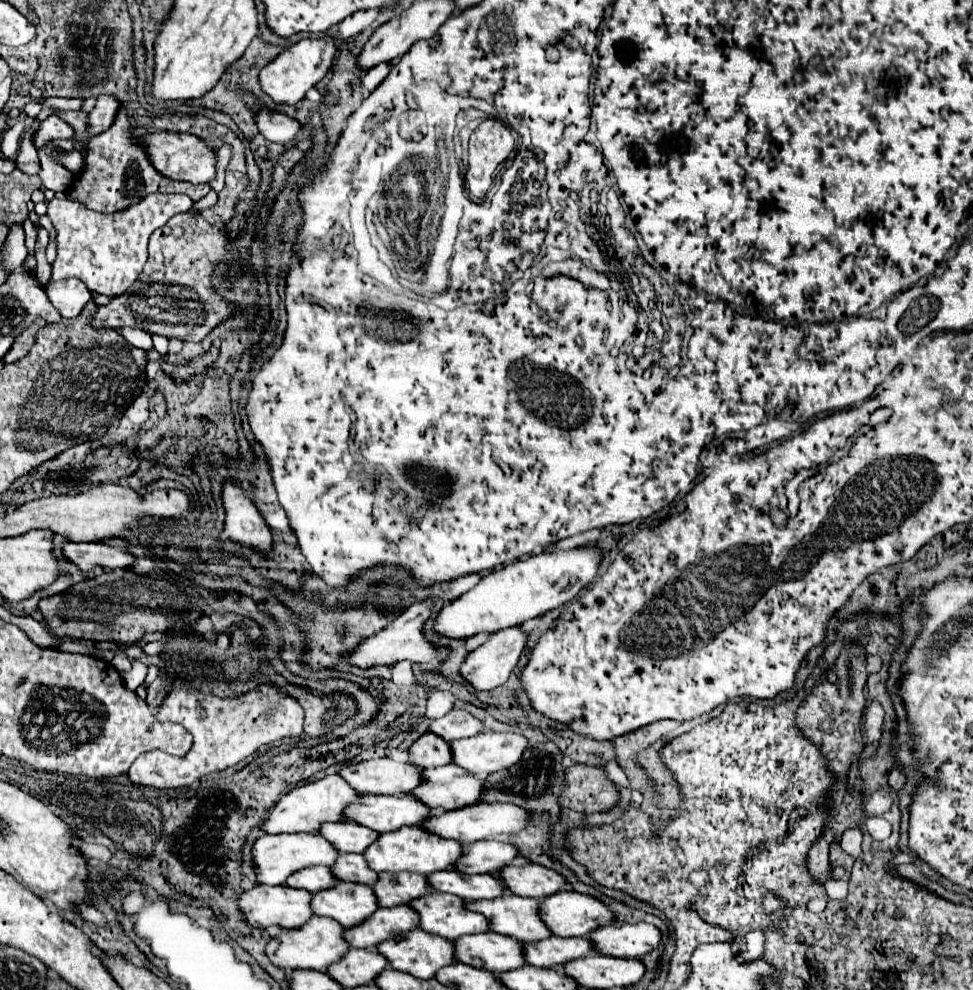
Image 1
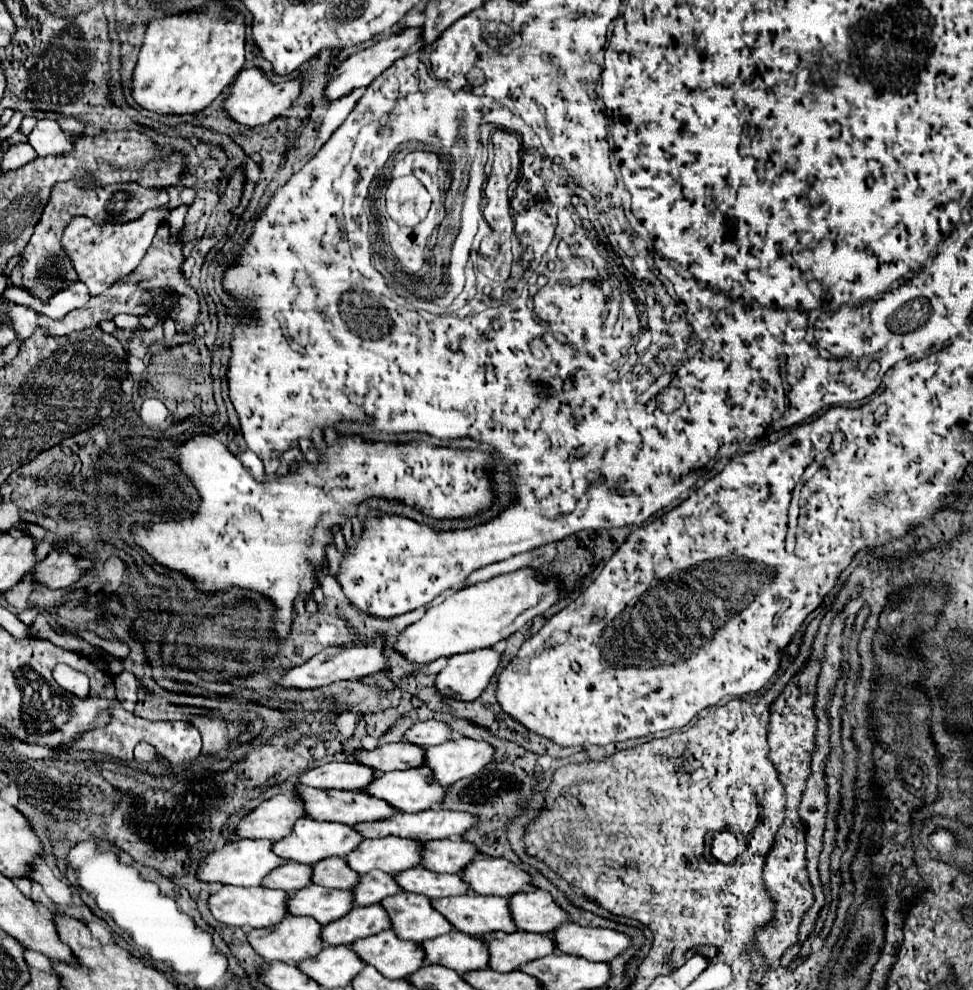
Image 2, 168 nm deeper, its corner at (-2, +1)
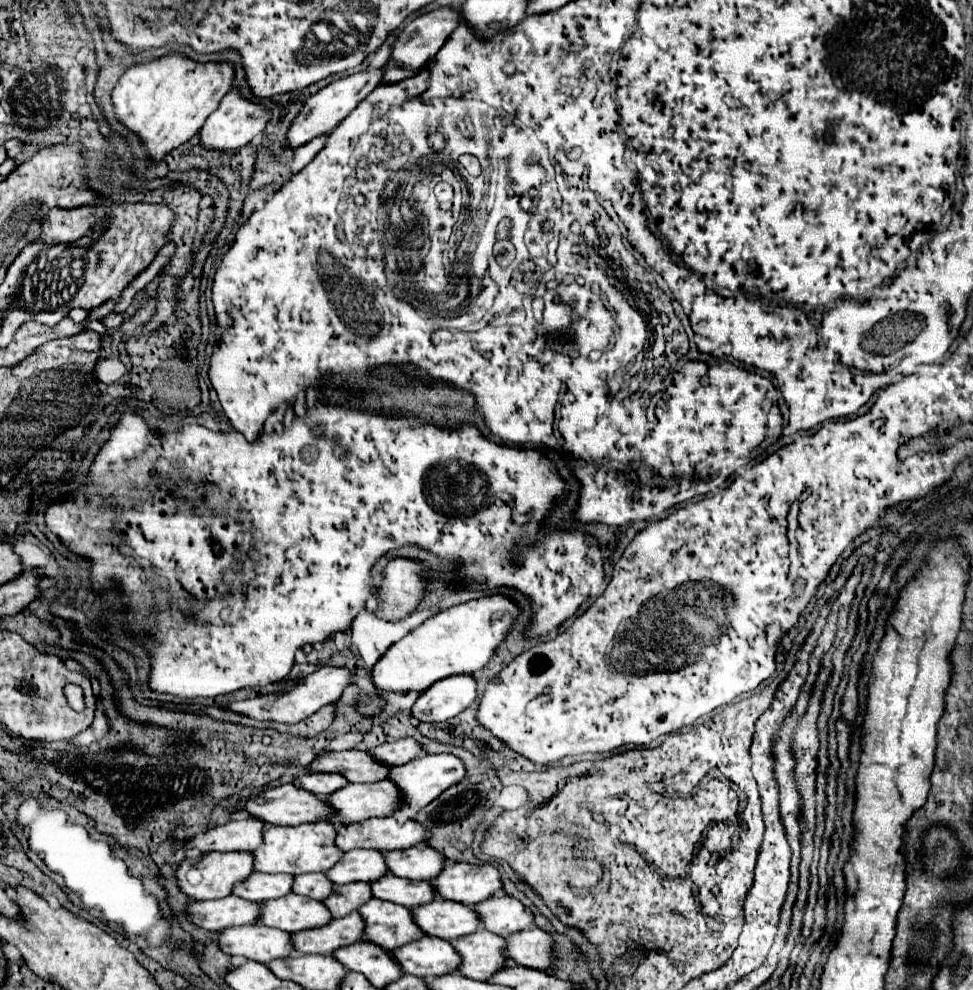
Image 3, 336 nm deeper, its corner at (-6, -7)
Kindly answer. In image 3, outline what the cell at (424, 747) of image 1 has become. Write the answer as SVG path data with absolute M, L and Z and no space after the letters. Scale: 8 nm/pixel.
M326 751L320 759L310 765L312 771L326 771L326 773L340 773L350 783L376 783L384 781L390 775L388 765L380 763L368 751Z

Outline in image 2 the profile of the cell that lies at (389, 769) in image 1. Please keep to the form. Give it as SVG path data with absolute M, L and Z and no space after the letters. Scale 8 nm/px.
M328 763L304 771L298 781L318 789L360 789L374 779L374 771L360 763Z

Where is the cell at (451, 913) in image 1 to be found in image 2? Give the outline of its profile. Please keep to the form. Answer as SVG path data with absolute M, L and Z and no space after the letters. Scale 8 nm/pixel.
M396 893L396 897L386 897L380 905L388 913L396 937L404 941L420 943L454 929L424 895Z

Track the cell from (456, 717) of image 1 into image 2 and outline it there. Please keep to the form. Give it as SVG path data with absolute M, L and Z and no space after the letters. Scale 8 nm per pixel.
M424 721L424 723L414 723L406 733L406 741L414 743L414 745L422 745L422 747L430 747L430 745L440 745L446 739L450 739L452 731L450 727L446 727L440 721Z

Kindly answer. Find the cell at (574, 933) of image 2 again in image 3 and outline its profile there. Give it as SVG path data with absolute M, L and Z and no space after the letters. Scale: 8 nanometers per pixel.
M534 927L508 937L508 955L518 965L548 969L554 965L554 935Z

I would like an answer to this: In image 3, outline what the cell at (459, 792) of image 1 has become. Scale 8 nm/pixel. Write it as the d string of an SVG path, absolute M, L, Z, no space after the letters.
M378 781L370 785L350 783L332 793L328 803L334 805L336 817L332 823L358 823L372 817L390 817L406 805L402 791L392 781Z

